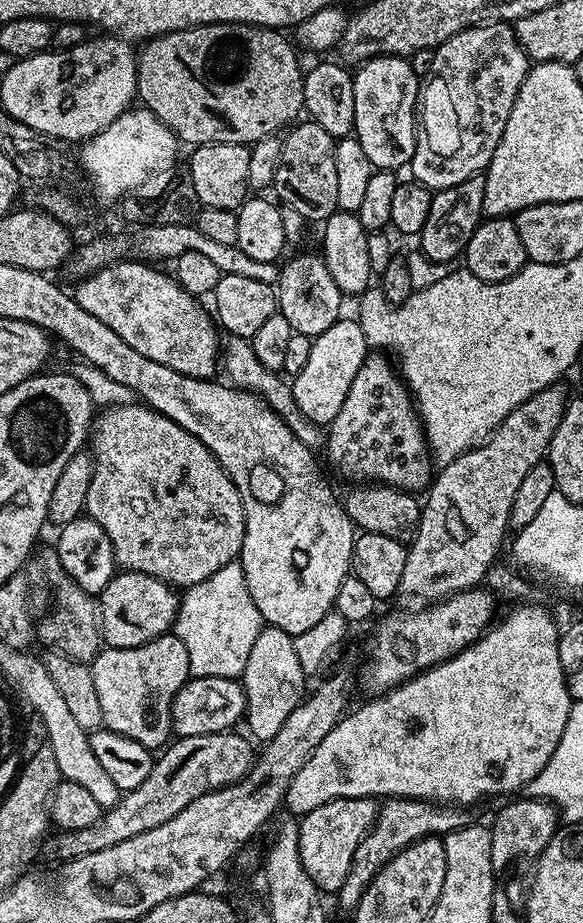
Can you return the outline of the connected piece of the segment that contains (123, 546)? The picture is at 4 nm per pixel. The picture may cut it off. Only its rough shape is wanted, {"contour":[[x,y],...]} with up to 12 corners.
{"contour":[[118,420],[84,506],[121,569],[173,586],[239,557],[244,507],[199,438]]}

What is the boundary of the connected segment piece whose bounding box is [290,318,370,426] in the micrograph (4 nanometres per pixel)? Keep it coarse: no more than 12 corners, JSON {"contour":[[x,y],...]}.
{"contour":[[352,318],[313,339],[290,384],[309,424],[338,418],[369,353]]}

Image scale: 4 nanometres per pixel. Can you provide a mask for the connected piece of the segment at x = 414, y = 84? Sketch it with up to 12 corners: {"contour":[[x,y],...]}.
{"contour":[[376,54],[352,78],[354,138],[373,169],[416,152],[422,80]]}

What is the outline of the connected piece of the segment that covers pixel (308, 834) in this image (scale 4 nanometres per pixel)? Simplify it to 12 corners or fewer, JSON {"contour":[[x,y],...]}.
{"contour":[[369,799],[303,813],[300,860],[321,893],[346,882],[374,824]]}

